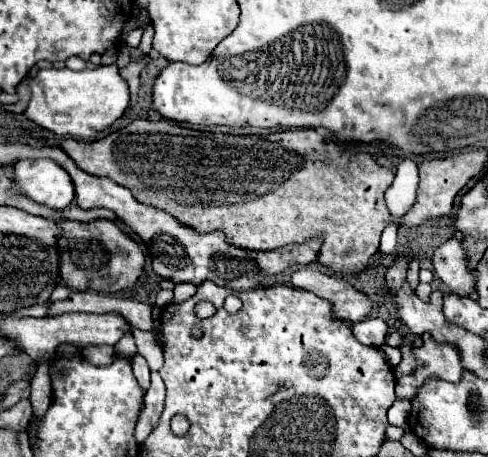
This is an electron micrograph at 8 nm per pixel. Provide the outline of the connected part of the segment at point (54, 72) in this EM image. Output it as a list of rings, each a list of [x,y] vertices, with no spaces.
[[[117,64],[85,68],[81,72],[69,68],[39,70],[37,76],[27,78],[27,84],[31,90],[27,118],[59,136],[93,138],[121,118],[129,106],[129,90],[119,76]]]

